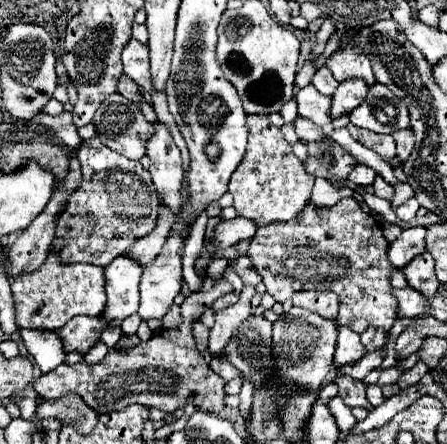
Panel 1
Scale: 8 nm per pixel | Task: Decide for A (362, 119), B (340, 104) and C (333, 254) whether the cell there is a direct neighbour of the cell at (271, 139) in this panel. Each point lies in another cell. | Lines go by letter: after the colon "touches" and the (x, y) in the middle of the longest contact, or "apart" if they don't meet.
A: apart
B: apart
C: touches (278, 222)

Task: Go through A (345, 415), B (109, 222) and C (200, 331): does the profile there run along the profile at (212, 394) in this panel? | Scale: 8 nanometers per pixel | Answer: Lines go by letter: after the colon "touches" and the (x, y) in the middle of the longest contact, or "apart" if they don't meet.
A: apart
B: apart
C: touches (193, 338)

